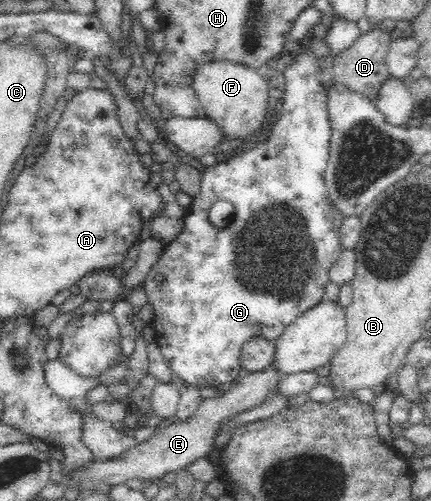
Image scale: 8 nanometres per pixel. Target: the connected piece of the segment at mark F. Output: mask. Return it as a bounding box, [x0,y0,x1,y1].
[191,60,272,138]

